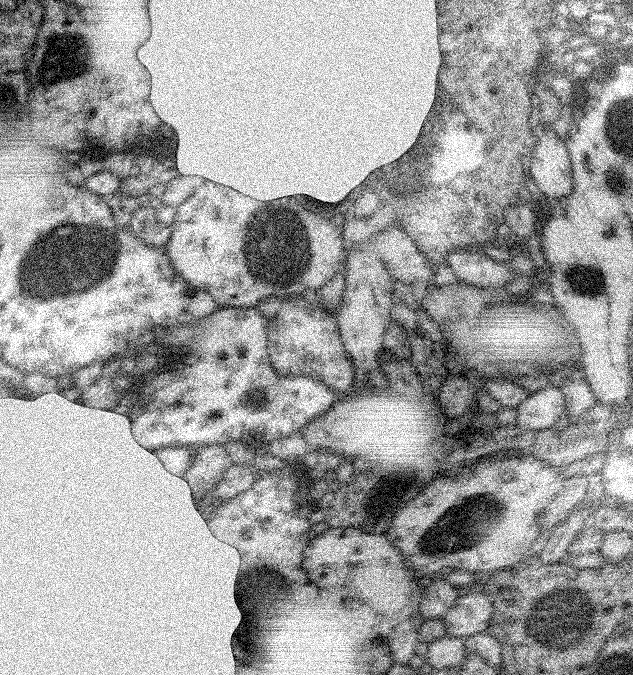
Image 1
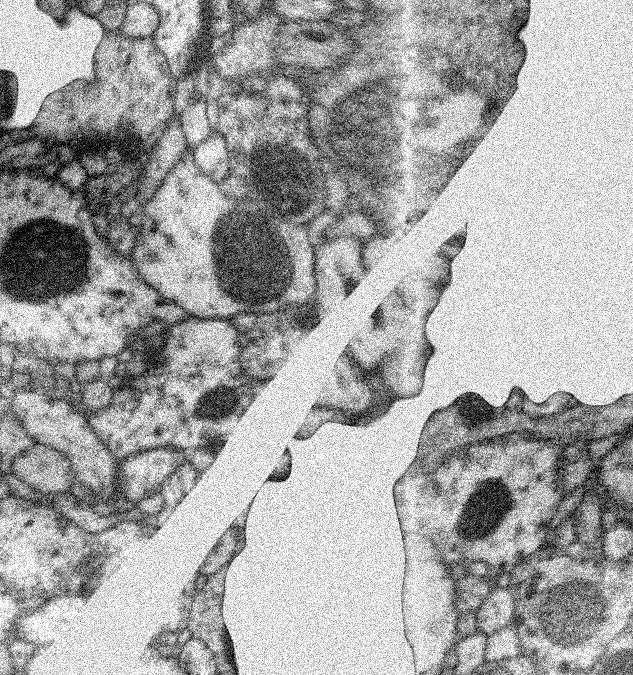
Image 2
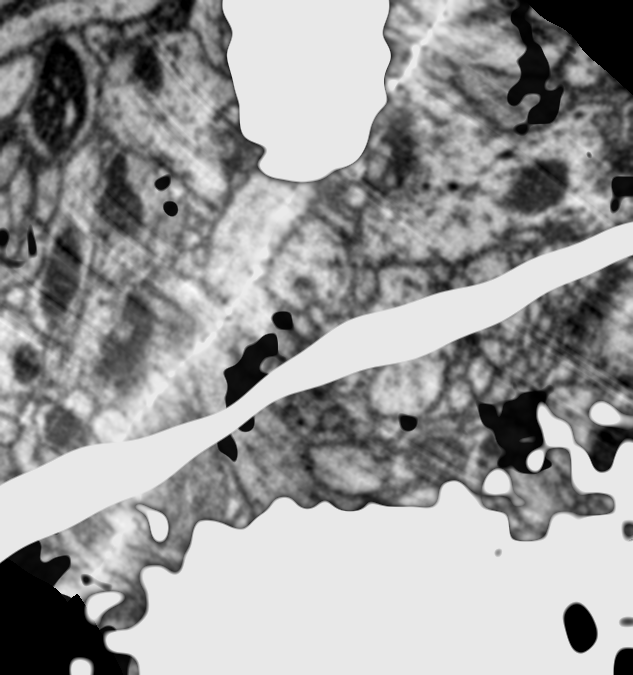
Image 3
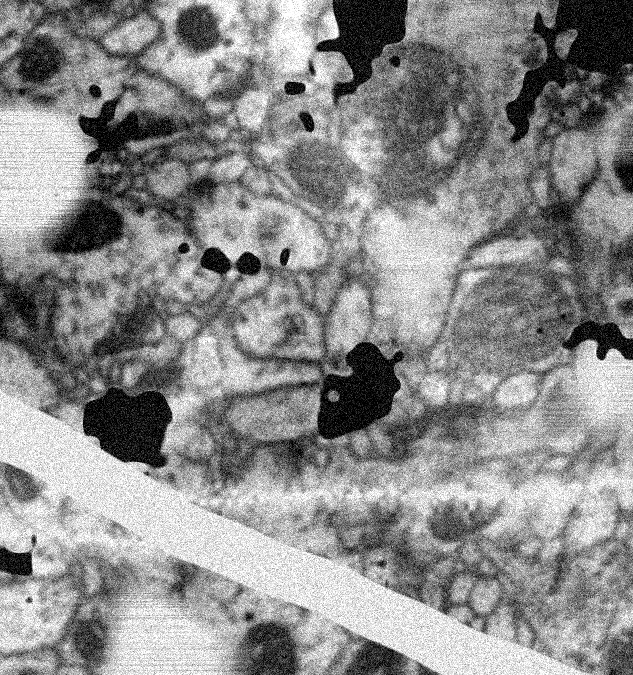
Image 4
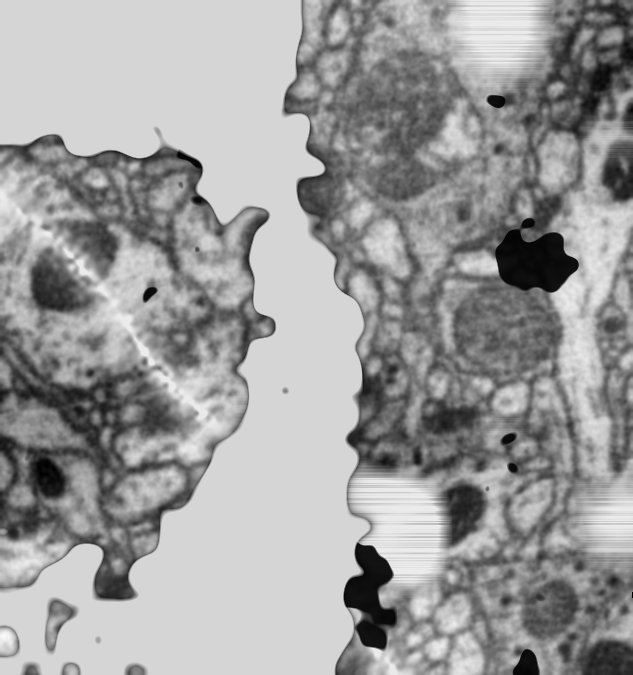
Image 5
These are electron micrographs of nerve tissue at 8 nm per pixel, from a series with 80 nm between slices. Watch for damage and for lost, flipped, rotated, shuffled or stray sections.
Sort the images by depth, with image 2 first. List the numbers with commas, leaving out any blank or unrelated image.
2, 1, 5, 4, 3

